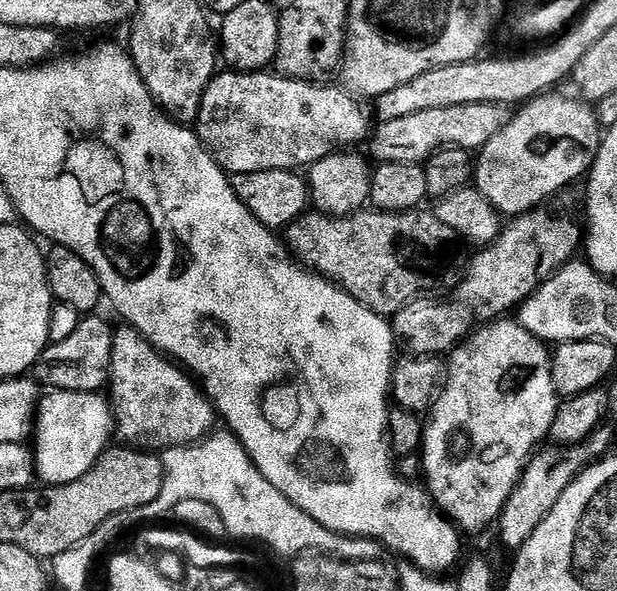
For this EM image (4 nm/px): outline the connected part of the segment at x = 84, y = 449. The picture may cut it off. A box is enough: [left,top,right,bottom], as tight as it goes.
[32,391,115,485]

